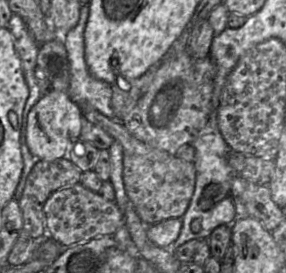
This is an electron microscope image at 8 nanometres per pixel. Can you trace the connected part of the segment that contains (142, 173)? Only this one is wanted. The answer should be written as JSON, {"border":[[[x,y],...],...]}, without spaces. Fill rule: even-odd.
{"border":[[[80,103],[78,106],[85,120],[101,128],[121,144],[124,187],[141,221],[148,227],[170,218],[182,218],[195,189],[194,162],[183,161],[138,140],[127,131],[122,122],[107,118],[88,103]]]}

